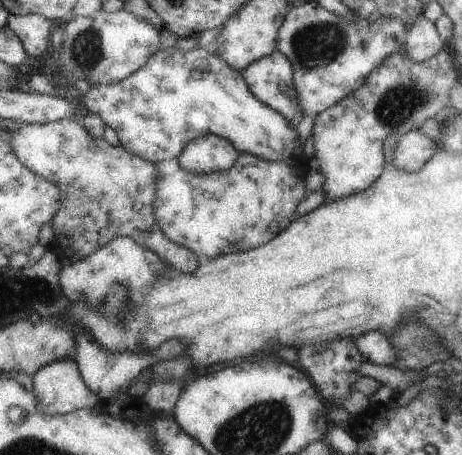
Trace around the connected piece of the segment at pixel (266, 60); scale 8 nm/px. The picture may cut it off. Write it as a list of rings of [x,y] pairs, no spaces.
[[[276,49],[254,60],[242,73],[254,97],[281,113],[292,125],[294,113],[302,111],[299,109],[293,69],[288,58]]]

